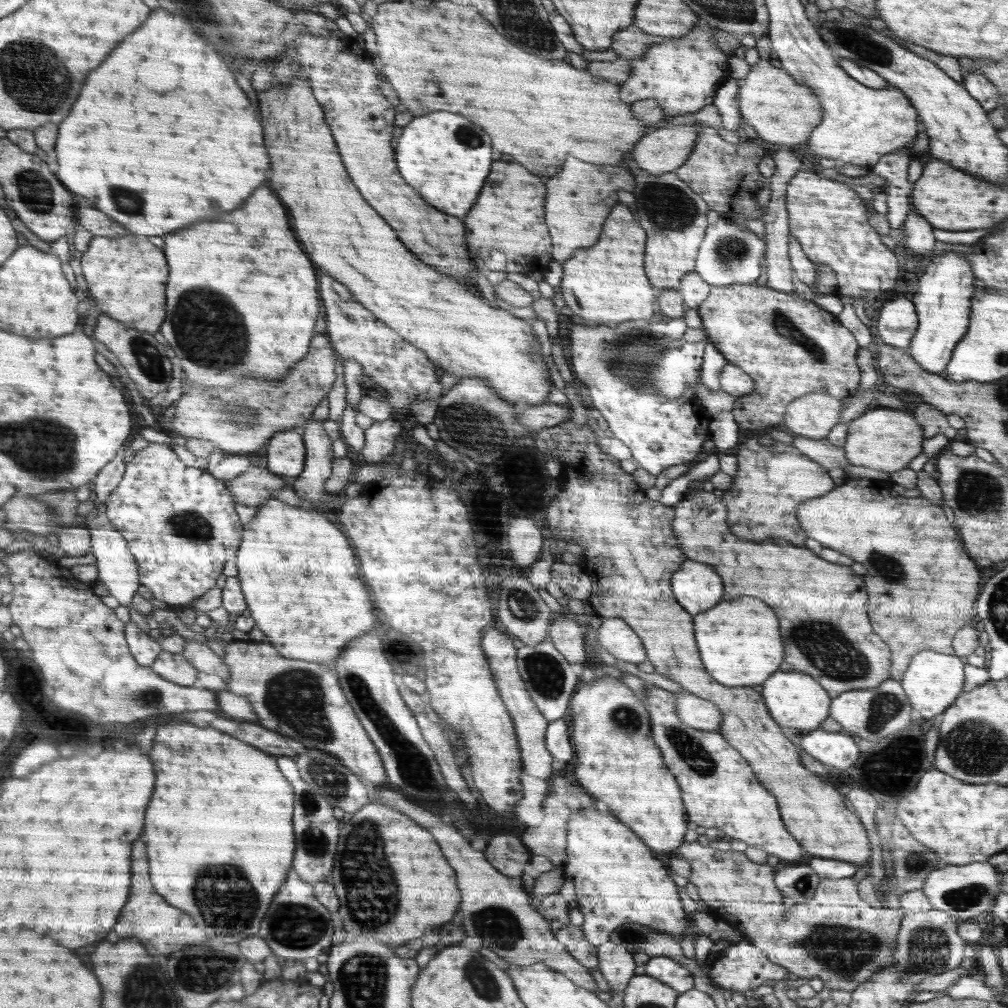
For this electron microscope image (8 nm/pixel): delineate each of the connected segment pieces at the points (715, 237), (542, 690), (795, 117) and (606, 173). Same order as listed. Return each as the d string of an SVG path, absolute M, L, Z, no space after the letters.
M718 217L705 231L705 239L701 243L695 272L710 287L726 288L732 285L757 284L762 274L766 274L766 234L754 234L746 222L738 218Z
M546 635L546 640L537 645L524 645L518 649L518 670L524 679L526 687L538 711L545 716L545 720L558 720L567 716L569 706L579 685L579 676L583 672L583 665L571 664L554 646L553 640Z
M760 57L760 61L750 67L746 77L742 79L737 102L744 122L752 126L760 138L766 142L788 146L808 143L806 140L810 132L813 132L825 114L814 92L797 82L784 69L774 67L769 57Z
M568 156L562 172L552 176L546 186L550 186L550 194L546 194L546 222L550 222L549 234L553 239L554 260L563 266L578 248L588 248L598 240L602 224L611 208L619 204L618 196L614 194L618 190L632 192L636 182L634 175L626 168L588 164Z

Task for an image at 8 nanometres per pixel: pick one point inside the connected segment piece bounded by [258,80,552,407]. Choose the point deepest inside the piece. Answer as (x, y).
(342, 233)

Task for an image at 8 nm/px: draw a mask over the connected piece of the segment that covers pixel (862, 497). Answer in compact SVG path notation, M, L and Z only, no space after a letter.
M866 477L847 478L842 486L838 486L838 489L832 490L830 494L806 500L802 505L798 505L797 516L802 530L806 530L810 538L842 554L850 554L854 560L866 566L868 574L864 578L868 584L866 590L870 600L868 602L870 624L877 635L882 634L880 638L886 638L885 643L894 652L893 666L890 670L893 671L892 679L898 679L900 682L918 651L933 650L954 655L952 639L956 632L968 623L979 626L978 616L974 614L977 614L977 600L982 594L982 586L986 584L986 574L982 574L982 566L974 564L974 560L968 556L965 543L960 540L958 528L946 517L946 510L942 509L941 503L930 502L924 497L902 498L891 489L891 485L890 481Z

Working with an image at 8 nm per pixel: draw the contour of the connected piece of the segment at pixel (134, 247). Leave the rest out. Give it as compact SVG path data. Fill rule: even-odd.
M134 234L122 238L94 238L84 256L84 272L90 282L90 290L104 312L152 334L162 330L162 324L168 316L166 286L170 278L170 264L160 246Z

